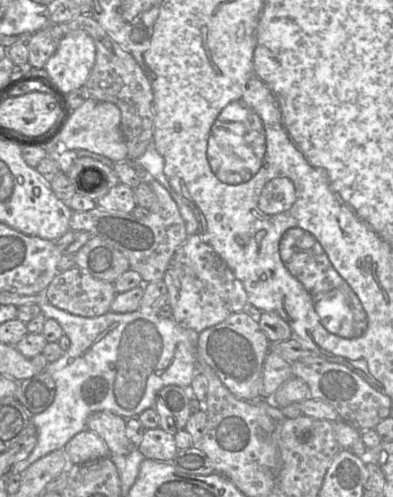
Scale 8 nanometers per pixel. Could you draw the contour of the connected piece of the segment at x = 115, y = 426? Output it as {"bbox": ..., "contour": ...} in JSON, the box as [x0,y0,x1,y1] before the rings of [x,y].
{"bbox":[86,411,136,455],"contour":[[[97,411],[87,418],[86,428],[99,435],[107,444],[110,454],[127,455],[136,447],[126,435],[127,419],[110,411]]]}

